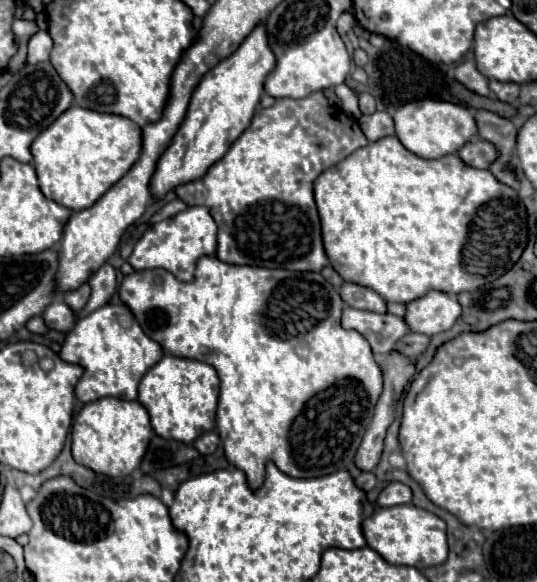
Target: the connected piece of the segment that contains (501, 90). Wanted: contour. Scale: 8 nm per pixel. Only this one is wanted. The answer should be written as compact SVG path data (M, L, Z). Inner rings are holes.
M492 79L488 83L488 87L504 103L514 103L518 99L518 95L520 95L520 85L516 85L516 83L500 83L500 81Z

